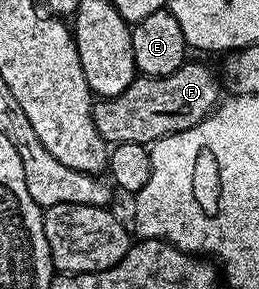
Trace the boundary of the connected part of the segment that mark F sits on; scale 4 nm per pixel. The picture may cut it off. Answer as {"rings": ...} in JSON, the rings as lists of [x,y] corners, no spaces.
{"rings":[[[189,59],[179,67],[179,71],[171,71],[171,75],[139,75],[133,80],[131,87],[127,87],[127,91],[114,97],[94,100],[95,131],[99,131],[99,135],[110,146],[119,143],[152,146],[153,142],[167,135],[175,135],[179,131],[187,131],[187,127],[195,127],[195,123],[202,121],[217,108],[222,97],[223,86],[218,74],[214,70],[212,73],[203,62]]]}

